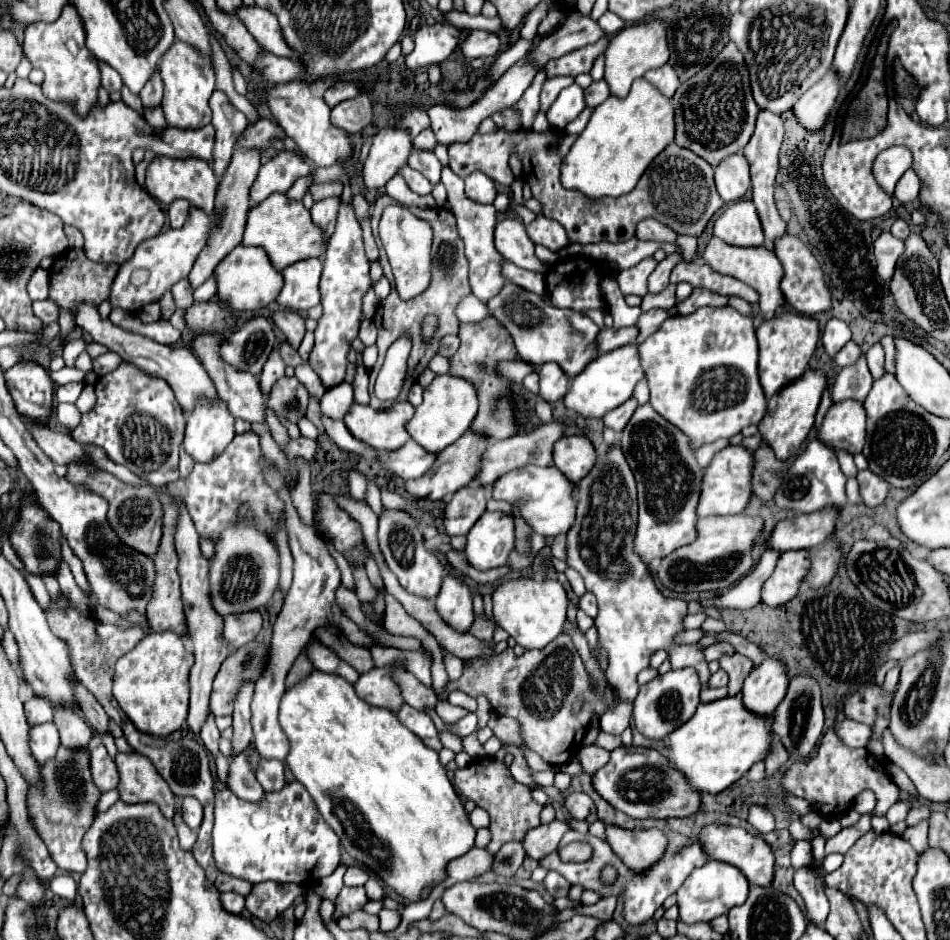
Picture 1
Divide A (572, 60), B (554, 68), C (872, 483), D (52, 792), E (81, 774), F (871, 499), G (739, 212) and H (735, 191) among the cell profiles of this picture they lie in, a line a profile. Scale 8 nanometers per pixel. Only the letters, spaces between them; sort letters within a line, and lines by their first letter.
A B
C F
D E
G
H

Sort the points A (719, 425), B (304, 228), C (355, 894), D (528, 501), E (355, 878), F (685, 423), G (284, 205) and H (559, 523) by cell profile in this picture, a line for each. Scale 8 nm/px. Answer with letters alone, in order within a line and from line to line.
A F
B G
C
D H
E

